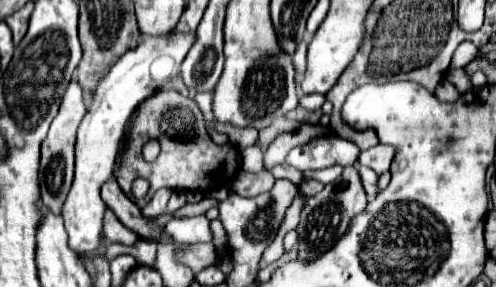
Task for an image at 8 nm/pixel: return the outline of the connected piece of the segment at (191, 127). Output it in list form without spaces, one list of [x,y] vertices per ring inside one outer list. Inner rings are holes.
[[[161,90],[141,102],[137,112],[131,116],[127,134],[123,138],[123,146],[117,158],[117,168],[115,168],[115,180],[119,182],[121,190],[139,206],[143,208],[155,190],[159,188],[171,188],[171,190],[187,190],[187,192],[205,192],[215,186],[217,172],[221,170],[221,186],[227,184],[227,180],[235,174],[231,172],[225,162],[227,158],[235,152],[235,146],[231,142],[225,144],[215,144],[205,128],[205,118],[201,110],[197,108],[191,98],[179,94],[177,90]],[[149,140],[159,140],[161,154],[157,156],[155,162],[147,164],[141,158],[141,148]],[[135,178],[147,178],[151,188],[143,200],[135,200],[131,192],[131,184]]]

